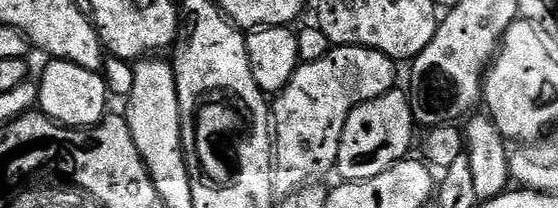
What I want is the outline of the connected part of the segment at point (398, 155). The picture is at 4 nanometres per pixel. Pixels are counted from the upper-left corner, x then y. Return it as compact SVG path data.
M394 89L387 92L386 95L380 95L377 99L359 105L349 114L347 125L343 129L343 137L337 154L336 174L341 174L340 178L345 181L360 181L379 177L379 173L387 170L392 163L398 163L399 160L410 154L409 146L413 143L413 131L415 132L413 114L408 94L404 90Z

